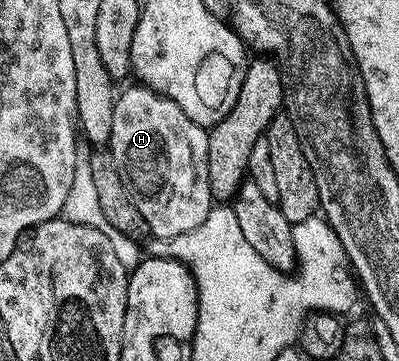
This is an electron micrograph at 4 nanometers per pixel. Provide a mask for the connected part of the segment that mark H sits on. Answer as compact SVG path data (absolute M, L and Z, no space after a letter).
M143 85L135 86L117 94L114 125L110 129L107 146L145 228L157 239L178 237L178 233L190 233L190 229L198 229L198 225L206 221L214 206L208 180L208 131L190 121L190 117L186 117L186 113L182 113L182 109L178 109L178 105L174 105L174 101L170 101L165 95Z

